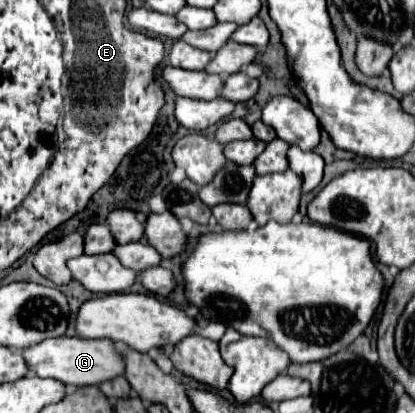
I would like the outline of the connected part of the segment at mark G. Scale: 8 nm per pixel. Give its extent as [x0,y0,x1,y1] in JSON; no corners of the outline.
[22,338,124,386]

